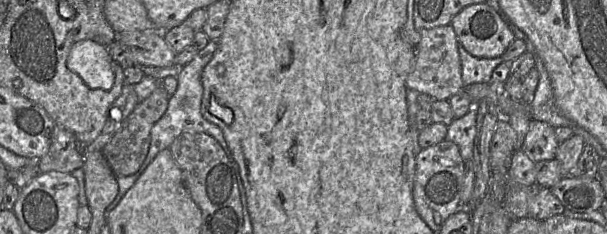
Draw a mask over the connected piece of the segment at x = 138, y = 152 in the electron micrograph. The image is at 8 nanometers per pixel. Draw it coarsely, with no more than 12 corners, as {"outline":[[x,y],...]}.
{"outline":[[159,82],[102,154],[116,177],[140,169],[170,97]]}

